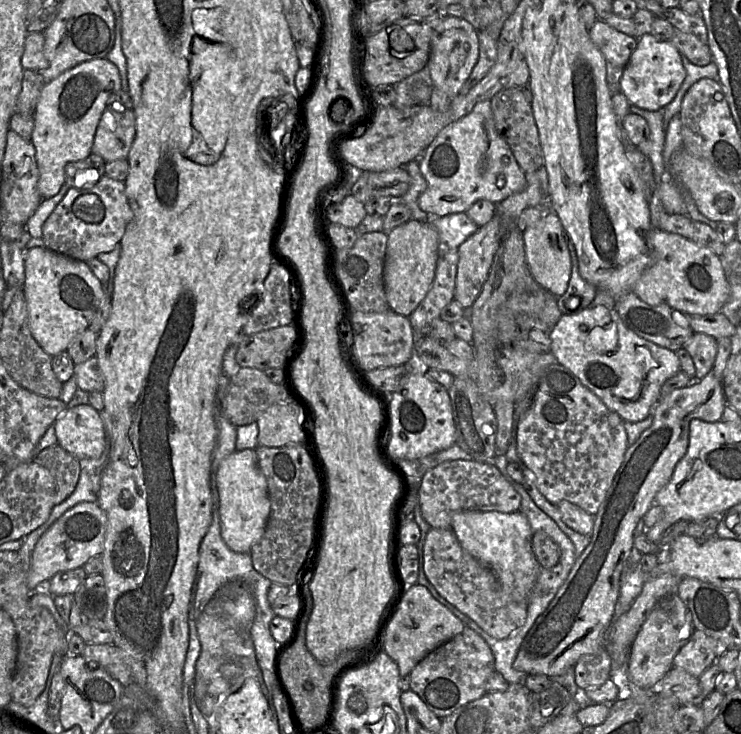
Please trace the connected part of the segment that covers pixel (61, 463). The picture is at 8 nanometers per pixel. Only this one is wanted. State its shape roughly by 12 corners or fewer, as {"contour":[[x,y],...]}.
{"contour":[[57,444],[33,461],[54,479],[55,506],[74,492],[79,460]]}

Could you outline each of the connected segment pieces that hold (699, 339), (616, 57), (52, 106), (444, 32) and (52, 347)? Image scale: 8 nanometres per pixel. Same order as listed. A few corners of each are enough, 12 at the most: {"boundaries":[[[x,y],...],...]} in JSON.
{"boundaries":[[[693,333],[683,348],[694,362],[696,380],[714,365],[716,339]],[[597,19],[589,35],[611,95],[638,39]],[[107,58],[44,84],[30,138],[38,191],[51,198],[68,163],[91,155],[120,89]],[[445,16],[428,60],[433,86],[450,100],[477,62],[477,32]],[[26,250],[32,337],[50,356],[88,329],[105,285],[86,261]]]}

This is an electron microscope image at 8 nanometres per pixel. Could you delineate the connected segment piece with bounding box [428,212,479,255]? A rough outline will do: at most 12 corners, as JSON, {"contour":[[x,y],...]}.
{"contour":[[465,212],[428,223],[439,234],[439,255],[459,246],[479,226]]}

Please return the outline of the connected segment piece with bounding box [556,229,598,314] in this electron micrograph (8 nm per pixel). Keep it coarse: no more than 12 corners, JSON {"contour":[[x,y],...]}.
{"contour":[[565,229],[572,268],[556,300],[562,314],[587,308],[598,289],[581,277],[575,246]]}

